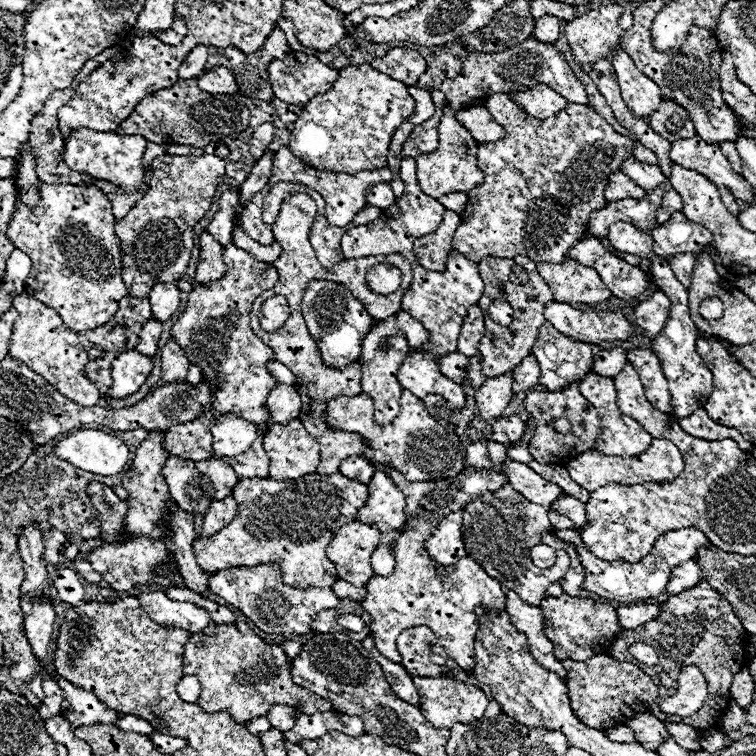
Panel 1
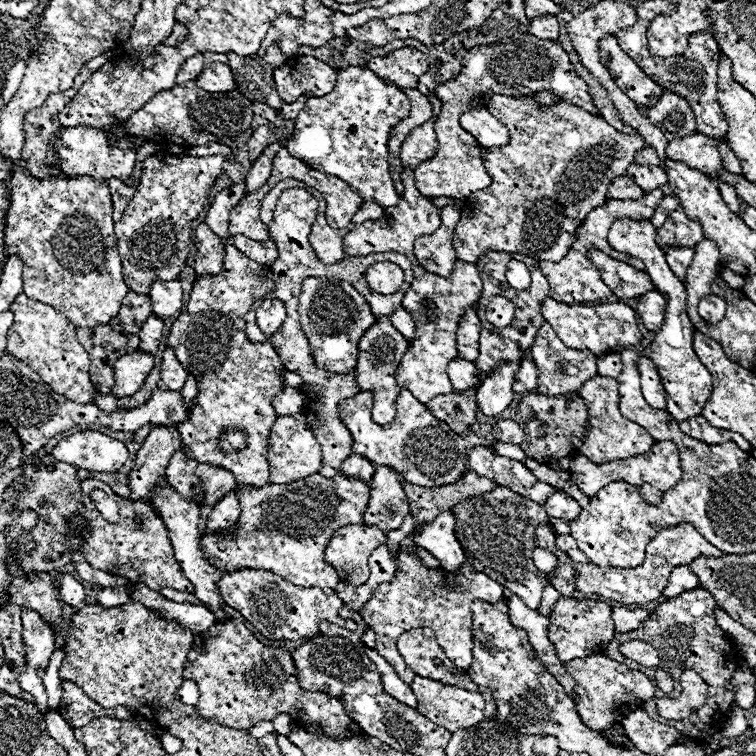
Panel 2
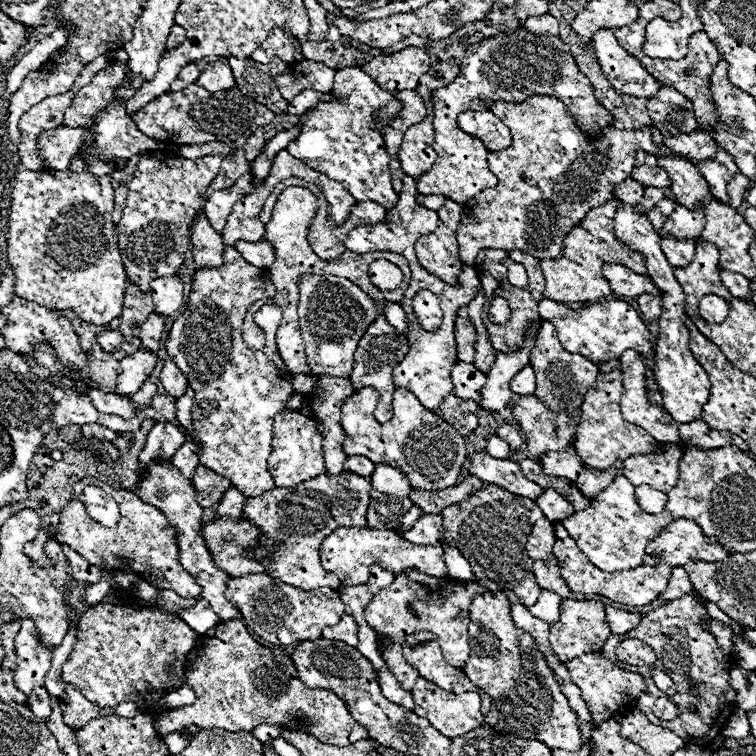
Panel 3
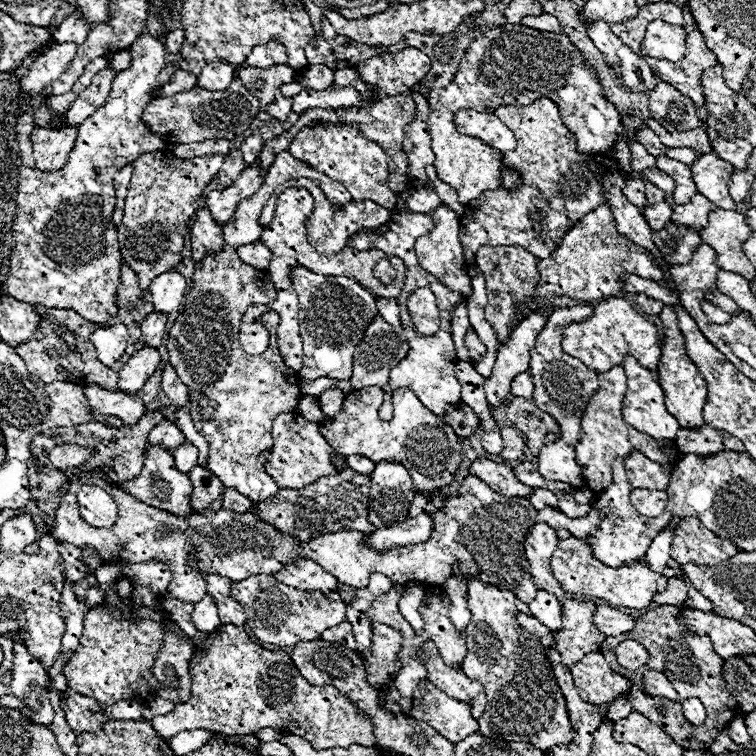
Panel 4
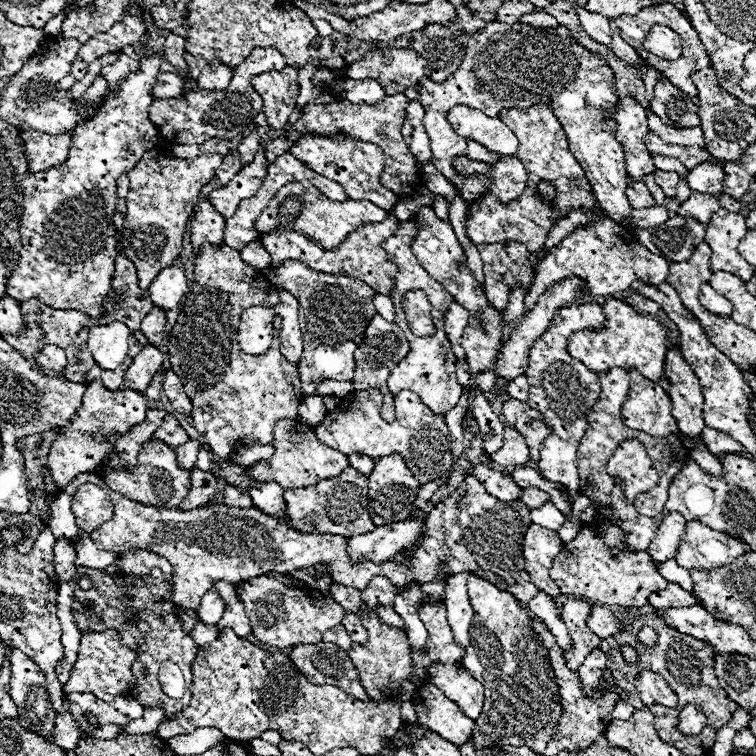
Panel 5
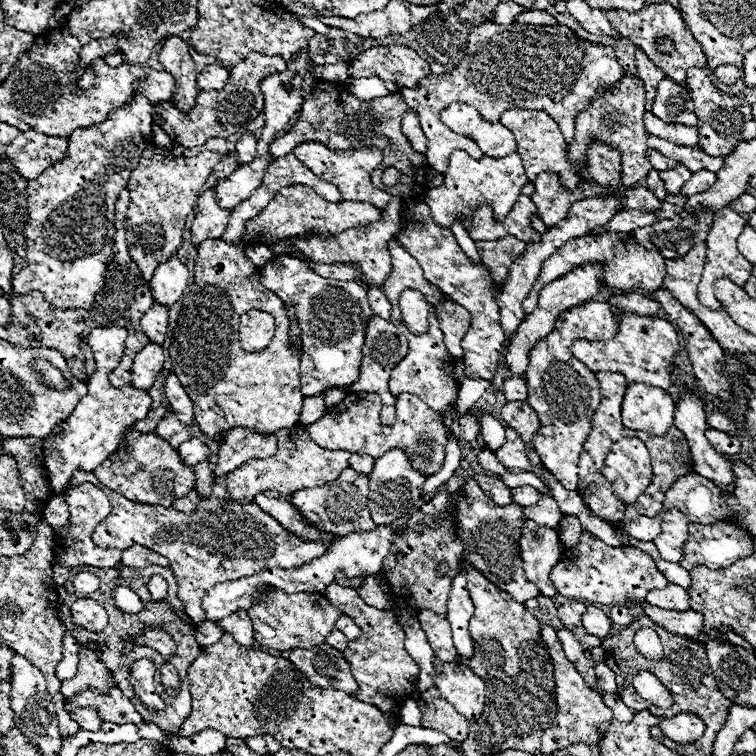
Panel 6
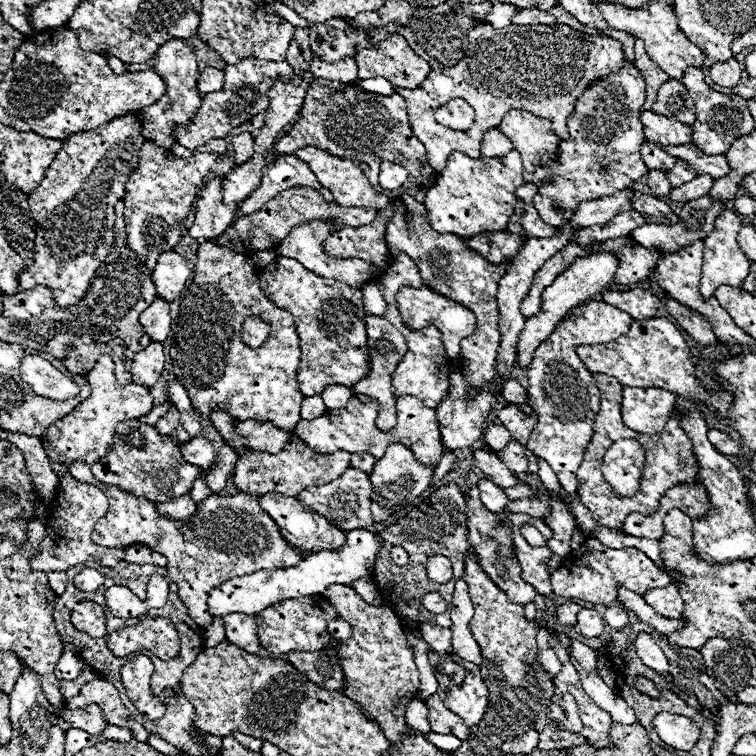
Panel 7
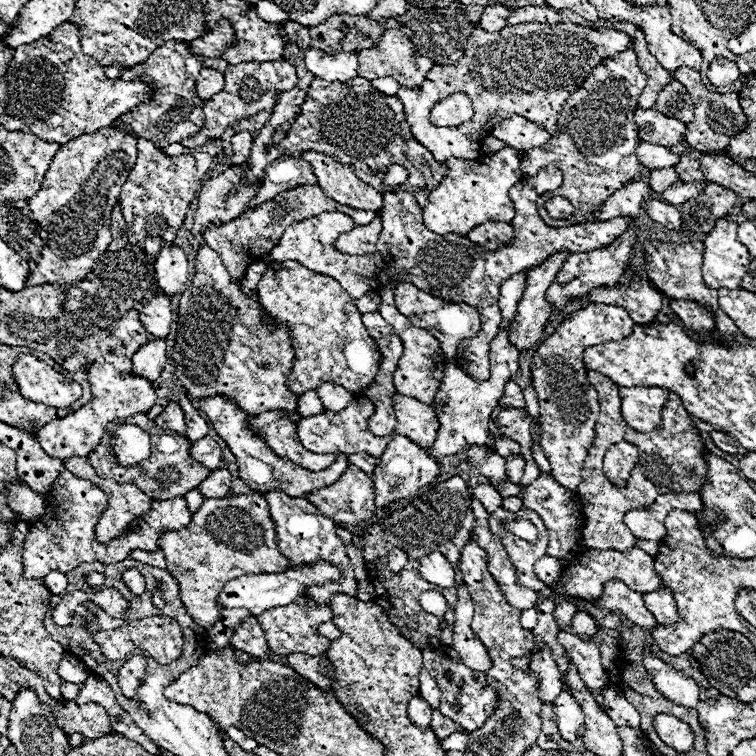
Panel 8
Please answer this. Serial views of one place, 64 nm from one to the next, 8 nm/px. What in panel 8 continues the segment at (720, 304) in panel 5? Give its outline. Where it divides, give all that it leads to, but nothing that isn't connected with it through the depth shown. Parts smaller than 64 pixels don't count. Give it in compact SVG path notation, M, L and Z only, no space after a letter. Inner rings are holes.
M722 216L714 230L704 238L704 280L710 288L738 288L746 268L750 264L750 254L736 238L738 224L728 216Z

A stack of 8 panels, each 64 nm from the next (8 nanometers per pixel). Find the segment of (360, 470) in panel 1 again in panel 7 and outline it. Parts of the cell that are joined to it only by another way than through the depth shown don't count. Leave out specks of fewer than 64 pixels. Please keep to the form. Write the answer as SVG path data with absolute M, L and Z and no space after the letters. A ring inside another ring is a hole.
M366 452L352 454L352 458L350 458L350 466L352 466L352 468L356 468L356 470L362 470L362 472L366 472L366 474L370 474L370 472L372 472L374 462L376 462L376 458L374 458L374 456L370 456L370 454L366 454Z

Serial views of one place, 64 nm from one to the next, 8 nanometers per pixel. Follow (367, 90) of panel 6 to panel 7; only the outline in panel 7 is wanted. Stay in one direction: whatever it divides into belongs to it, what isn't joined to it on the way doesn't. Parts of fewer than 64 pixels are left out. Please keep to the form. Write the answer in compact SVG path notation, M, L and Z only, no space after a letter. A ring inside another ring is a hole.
M370 78L370 80L356 80L354 86L360 92L372 92L372 94L380 94L380 96L392 96L396 90L392 88L392 84L384 78Z

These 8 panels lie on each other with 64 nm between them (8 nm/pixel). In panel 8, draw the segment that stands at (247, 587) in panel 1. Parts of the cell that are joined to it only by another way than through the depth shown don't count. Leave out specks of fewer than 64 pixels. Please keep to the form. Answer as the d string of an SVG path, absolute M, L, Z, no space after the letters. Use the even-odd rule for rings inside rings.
M302 598L302 606L298 602L270 608L262 612L262 616L256 616L258 624L262 624L262 630L266 632L266 642L270 644L270 652L278 656L288 656L290 652L304 652L310 656L318 656L328 650L330 640L326 636L318 636L318 624L324 624L332 620L330 606L314 604L314 600Z

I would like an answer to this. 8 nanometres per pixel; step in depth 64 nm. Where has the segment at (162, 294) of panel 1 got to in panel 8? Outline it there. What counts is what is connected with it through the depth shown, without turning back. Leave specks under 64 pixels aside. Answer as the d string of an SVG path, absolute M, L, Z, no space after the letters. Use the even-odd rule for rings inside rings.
M166 246L156 258L156 284L166 296L180 294L190 278L190 268L186 254L180 246Z

